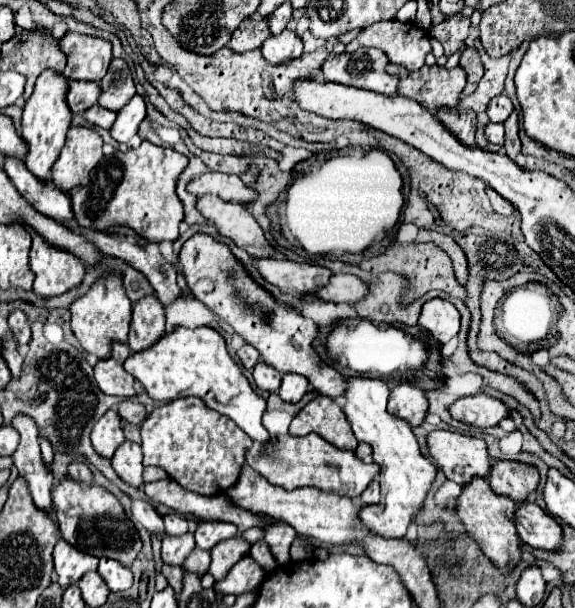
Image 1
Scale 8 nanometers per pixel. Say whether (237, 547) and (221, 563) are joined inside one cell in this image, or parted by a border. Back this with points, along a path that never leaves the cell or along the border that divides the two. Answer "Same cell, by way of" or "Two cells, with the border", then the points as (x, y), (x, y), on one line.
Same cell, by way of (227, 562)

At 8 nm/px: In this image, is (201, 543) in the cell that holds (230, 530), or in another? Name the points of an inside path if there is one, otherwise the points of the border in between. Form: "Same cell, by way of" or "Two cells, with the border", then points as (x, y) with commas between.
Same cell, by way of (212, 540), (206, 544)

